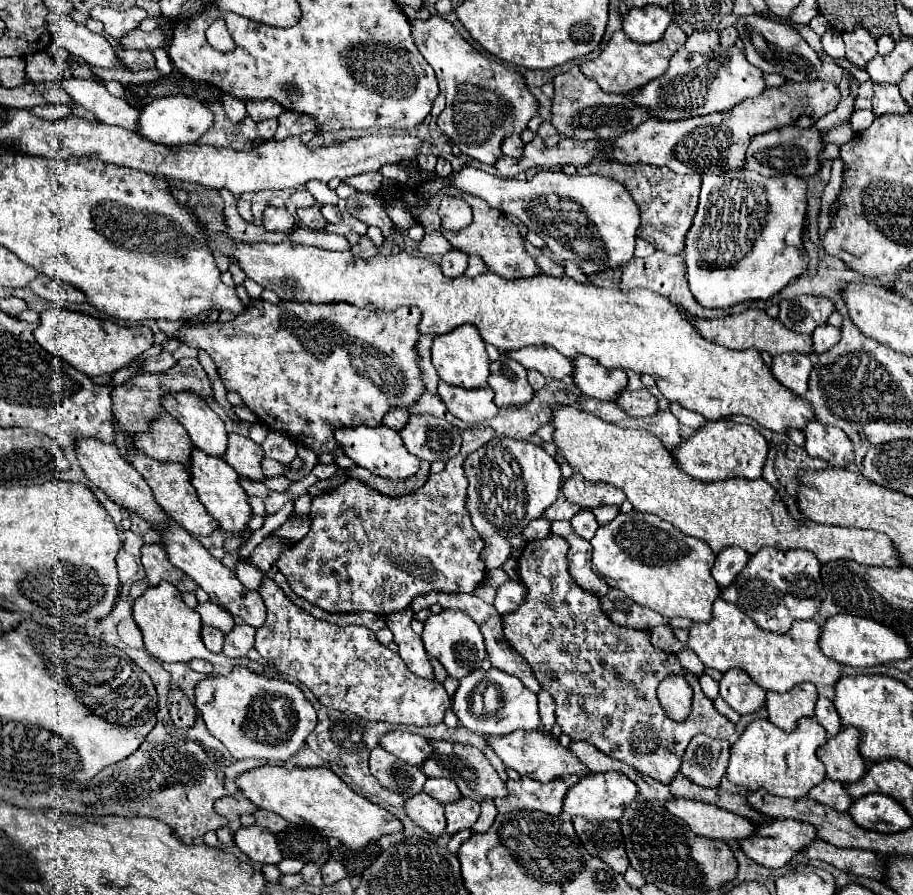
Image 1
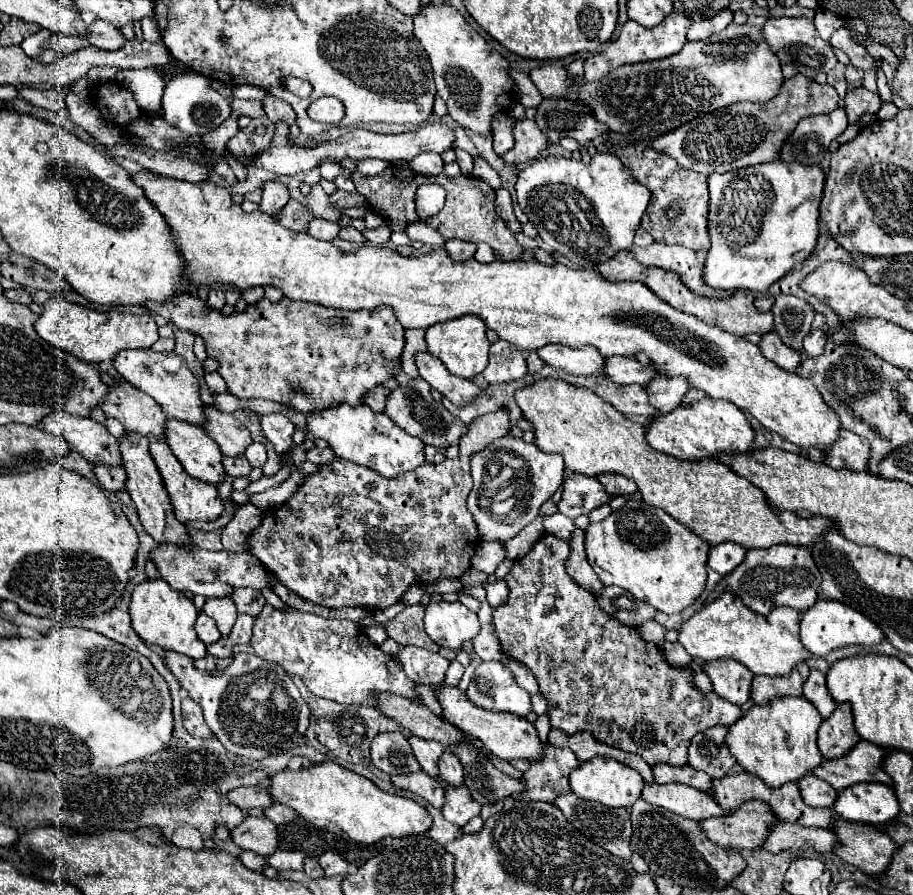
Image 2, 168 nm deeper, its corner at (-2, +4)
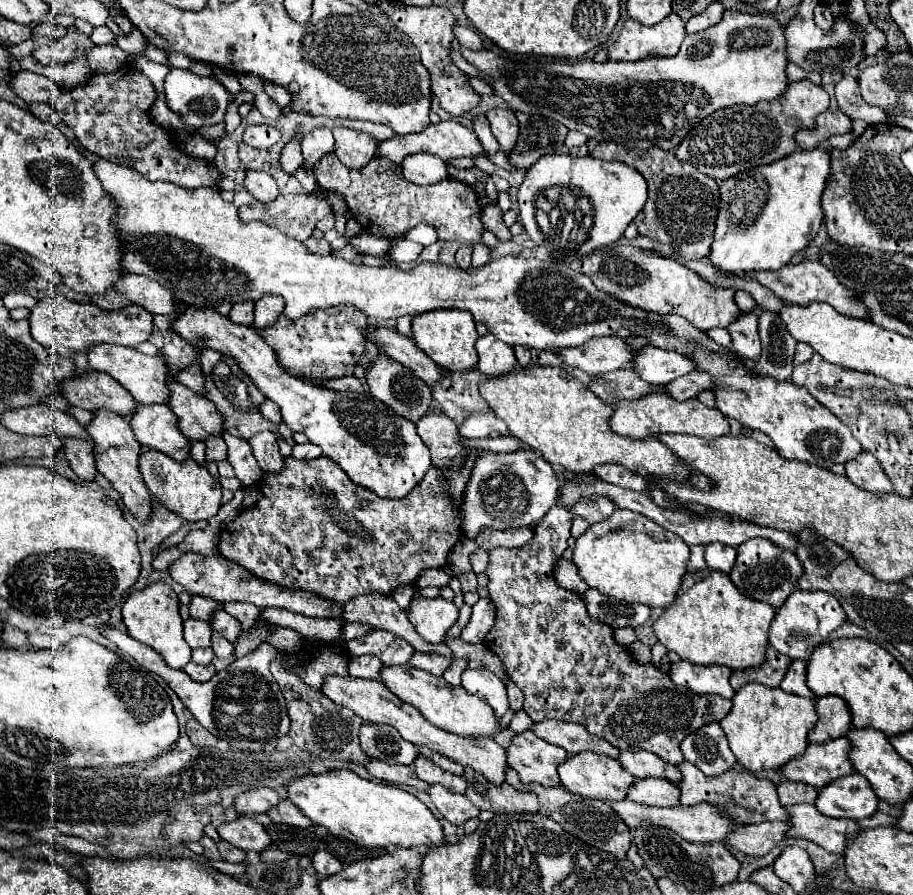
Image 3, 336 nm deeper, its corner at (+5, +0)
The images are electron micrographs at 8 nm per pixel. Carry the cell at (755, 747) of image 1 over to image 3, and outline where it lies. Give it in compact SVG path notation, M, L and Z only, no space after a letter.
M760 683L744 685L732 699L732 711L720 721L738 763L750 771L778 771L782 765L804 755L808 733L818 721L814 701L784 693Z

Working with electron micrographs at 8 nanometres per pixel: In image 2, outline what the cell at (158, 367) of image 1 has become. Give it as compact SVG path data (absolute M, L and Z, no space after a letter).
M133 349L133 351L121 351L113 359L113 367L119 371L119 375L135 385L139 391L147 393L161 405L163 413L167 417L177 417L179 421L189 421L193 425L201 425L205 421L203 415L203 401L199 397L199 383L195 375L191 375L185 359L177 353L155 353L151 349Z

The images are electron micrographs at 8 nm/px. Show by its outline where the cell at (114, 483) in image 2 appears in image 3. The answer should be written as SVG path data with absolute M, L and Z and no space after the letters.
M66 439L66 457L70 461L72 471L86 481L94 481L98 469L94 465L94 443L84 439Z

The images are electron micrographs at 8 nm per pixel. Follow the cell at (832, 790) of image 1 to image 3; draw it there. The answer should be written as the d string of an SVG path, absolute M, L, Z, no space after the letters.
M784 781L778 785L778 797L780 803L786 805L796 805L796 803L814 803L818 797L818 791L812 785L806 783L794 783L794 781Z

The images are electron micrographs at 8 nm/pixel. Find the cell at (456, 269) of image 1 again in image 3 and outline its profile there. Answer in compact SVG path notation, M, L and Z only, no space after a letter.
M462 243L460 249L456 251L456 263L458 263L458 267L468 269L468 267L470 267L470 255L472 255L470 243Z

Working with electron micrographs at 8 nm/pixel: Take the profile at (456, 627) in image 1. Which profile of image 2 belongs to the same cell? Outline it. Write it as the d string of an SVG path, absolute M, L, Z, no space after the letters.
M431 601L425 611L425 631L435 643L461 649L463 641L471 641L479 633L479 619L459 601Z

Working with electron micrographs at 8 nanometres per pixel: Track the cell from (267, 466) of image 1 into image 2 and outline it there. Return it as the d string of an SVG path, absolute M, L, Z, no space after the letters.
M251 443L245 449L245 457L251 463L251 467L263 467L263 463L267 461L267 451L263 443Z

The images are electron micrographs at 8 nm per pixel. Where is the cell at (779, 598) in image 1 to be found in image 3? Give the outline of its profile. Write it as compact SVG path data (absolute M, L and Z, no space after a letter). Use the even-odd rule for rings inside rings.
M750 539L738 547L736 565L730 571L730 579L746 597L756 599L756 601L766 601L772 607L782 607L786 597L790 597L790 593L798 591L798 581L800 581L802 573L804 573L802 563L798 561L798 557L794 553L790 553L766 539ZM766 581L772 581L768 585L770 589L764 587Z

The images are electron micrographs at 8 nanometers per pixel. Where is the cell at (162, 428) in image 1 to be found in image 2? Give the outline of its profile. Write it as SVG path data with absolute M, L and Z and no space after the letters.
M123 379L109 387L109 393L99 403L99 409L103 409L107 417L121 421L127 431L161 439L161 421L165 421L161 407L149 395L141 393Z

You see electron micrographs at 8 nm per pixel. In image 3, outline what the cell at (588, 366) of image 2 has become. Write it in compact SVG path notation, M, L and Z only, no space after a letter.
M598 337L586 341L582 347L556 349L556 353L566 365L578 367L588 375L600 375L630 365L634 353L644 345L642 337L630 337L628 343L620 337Z

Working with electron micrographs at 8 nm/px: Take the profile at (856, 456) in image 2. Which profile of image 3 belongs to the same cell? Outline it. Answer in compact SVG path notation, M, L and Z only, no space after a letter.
M858 453L854 461L846 461L844 465L846 477L858 485L860 489L874 491L874 493L892 493L892 483L884 475L880 463L874 459L872 453Z

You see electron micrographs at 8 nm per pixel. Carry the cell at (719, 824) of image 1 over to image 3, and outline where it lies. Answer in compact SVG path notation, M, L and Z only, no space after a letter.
M654 777L636 781L628 791L630 801L650 807L680 807L678 797L680 797L680 789L674 783Z

